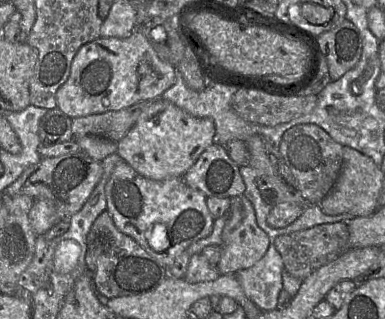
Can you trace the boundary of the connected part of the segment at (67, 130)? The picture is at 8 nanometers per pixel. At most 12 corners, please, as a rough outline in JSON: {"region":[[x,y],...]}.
{"region":[[58,107],[39,123],[43,146],[74,139],[72,118]]}

